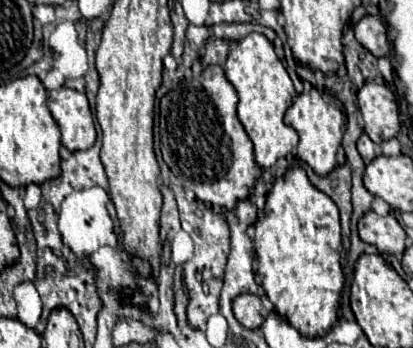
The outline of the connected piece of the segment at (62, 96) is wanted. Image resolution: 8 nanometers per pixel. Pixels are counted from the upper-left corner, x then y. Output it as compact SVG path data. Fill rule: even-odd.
M60 87L48 93L50 113L60 127L62 145L70 151L90 149L96 141L94 115L90 111L86 95L76 89Z

